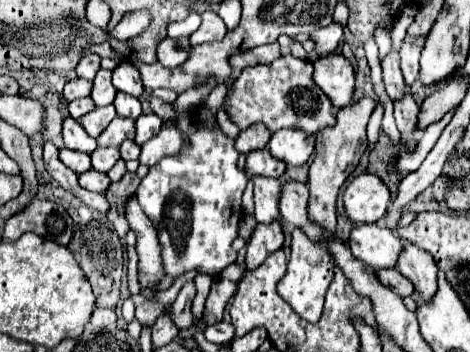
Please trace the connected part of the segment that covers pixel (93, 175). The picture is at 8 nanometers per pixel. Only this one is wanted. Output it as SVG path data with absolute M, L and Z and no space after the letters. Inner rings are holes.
M88 170L88 172L80 174L80 176L78 176L78 182L80 182L82 188L92 190L92 192L104 192L104 190L110 186L108 174L98 172L98 170Z

